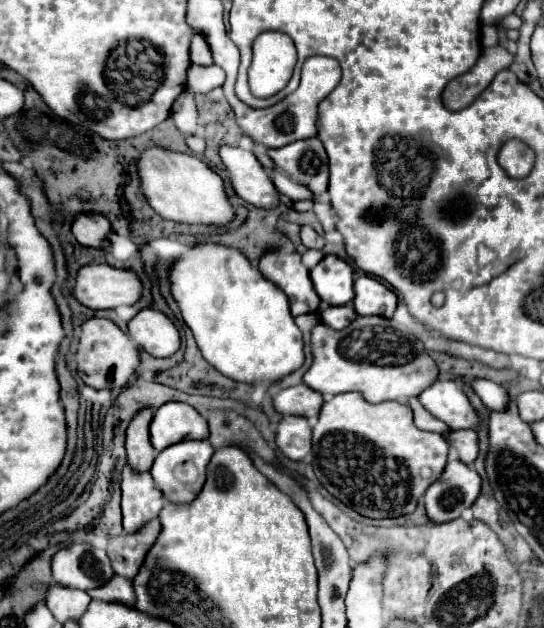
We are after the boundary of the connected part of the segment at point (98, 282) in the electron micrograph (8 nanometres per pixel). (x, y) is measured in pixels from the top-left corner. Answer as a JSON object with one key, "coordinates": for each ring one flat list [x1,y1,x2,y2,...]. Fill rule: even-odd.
{"coordinates":[[90,263,78,269,76,283,72,287,72,297,90,309,116,309,120,305,132,305,142,295,142,283,134,271,114,269,106,263]]}

